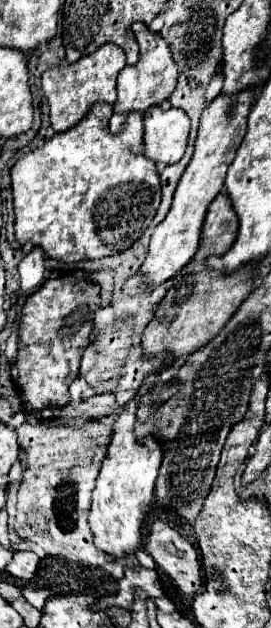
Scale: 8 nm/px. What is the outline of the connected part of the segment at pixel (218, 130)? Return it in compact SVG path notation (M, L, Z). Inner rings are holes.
M222 94L212 104L208 104L204 108L202 118L200 118L200 126L198 126L198 136L194 142L194 154L192 154L190 164L186 166L186 170L182 172L182 176L178 180L172 208L170 208L168 216L154 228L152 238L150 238L150 246L148 246L148 256L142 262L142 266L138 268L138 272L134 272L134 276L130 276L124 282L122 294L136 296L140 292L146 292L148 288L156 288L156 286L164 284L182 266L186 266L190 262L190 258L196 254L204 214L206 214L210 202L224 188L228 164L234 160L236 150L240 146L240 140L246 132L246 108L234 110L232 116L226 114L226 108L228 108L228 98Z

